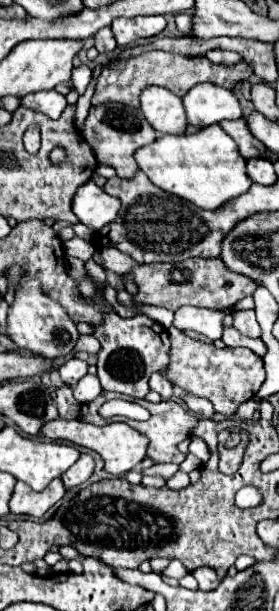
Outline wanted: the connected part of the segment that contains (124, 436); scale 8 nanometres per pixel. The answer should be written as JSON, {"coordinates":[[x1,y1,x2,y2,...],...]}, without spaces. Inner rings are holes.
{"coordinates":[[57,418,57,420,47,422,41,432,49,440,65,440,65,442,73,442,75,446,85,446,85,448,95,450,105,460,105,470,109,474,113,474,113,476,123,476,125,472,133,470,141,460,145,460,147,446,149,446,147,436,139,434,137,430,131,430,125,422,111,422,111,424,99,428,99,426,87,424,87,422,79,420,79,418,75,418,75,420]]}

